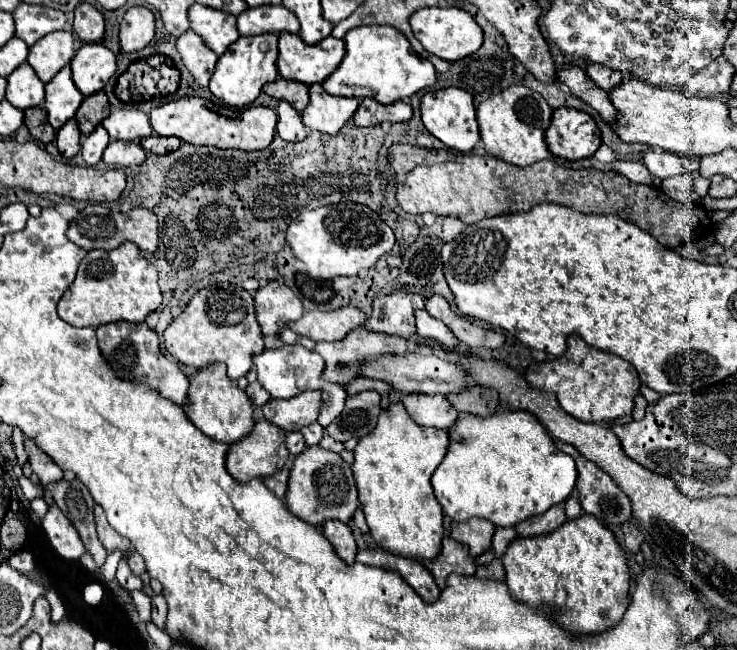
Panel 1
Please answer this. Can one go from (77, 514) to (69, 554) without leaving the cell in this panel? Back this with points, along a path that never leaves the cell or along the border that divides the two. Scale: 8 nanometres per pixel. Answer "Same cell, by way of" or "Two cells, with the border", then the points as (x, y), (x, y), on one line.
Two cells, with the border (55, 505), (60, 508), (64, 516), (76, 527), (82, 542), (85, 544), (87, 553)

